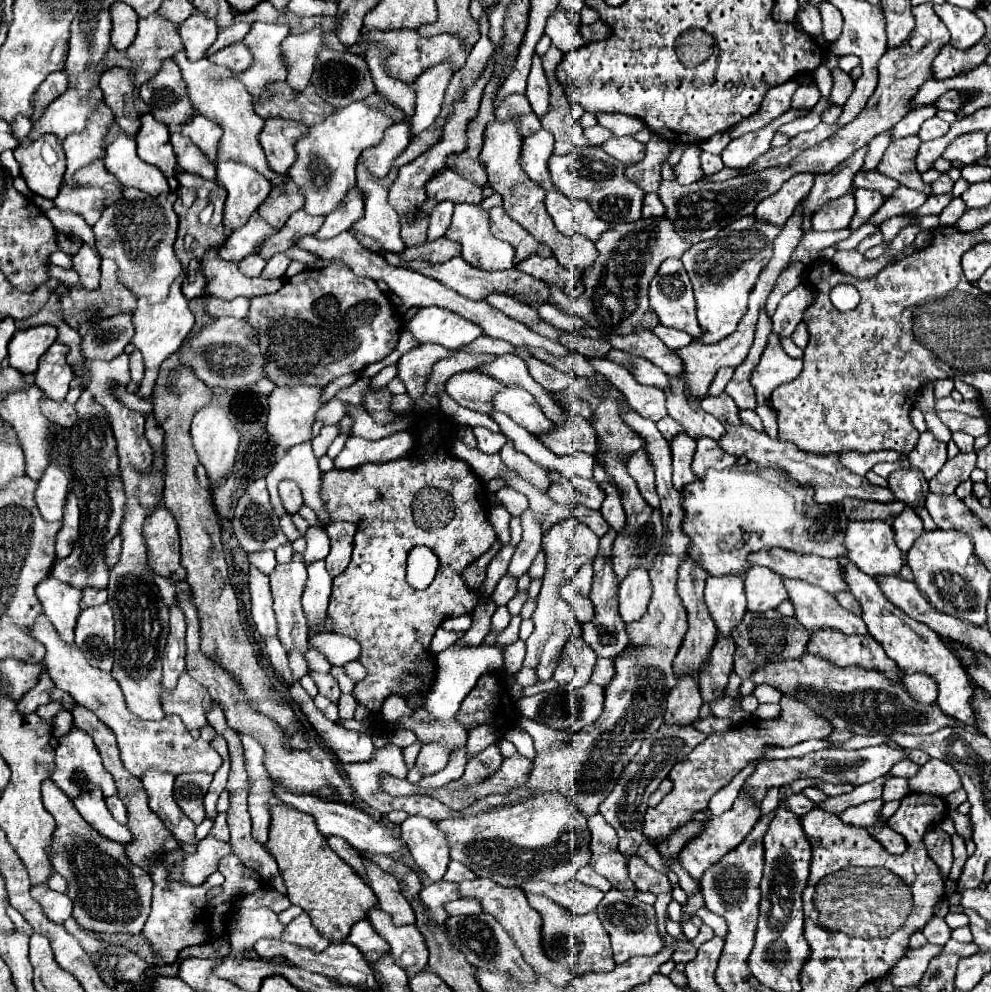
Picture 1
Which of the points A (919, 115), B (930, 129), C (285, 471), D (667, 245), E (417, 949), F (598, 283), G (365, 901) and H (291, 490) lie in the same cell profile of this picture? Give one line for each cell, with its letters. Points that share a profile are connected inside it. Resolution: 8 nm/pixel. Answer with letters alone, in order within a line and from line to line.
A
B
C
D F
E
G
H

